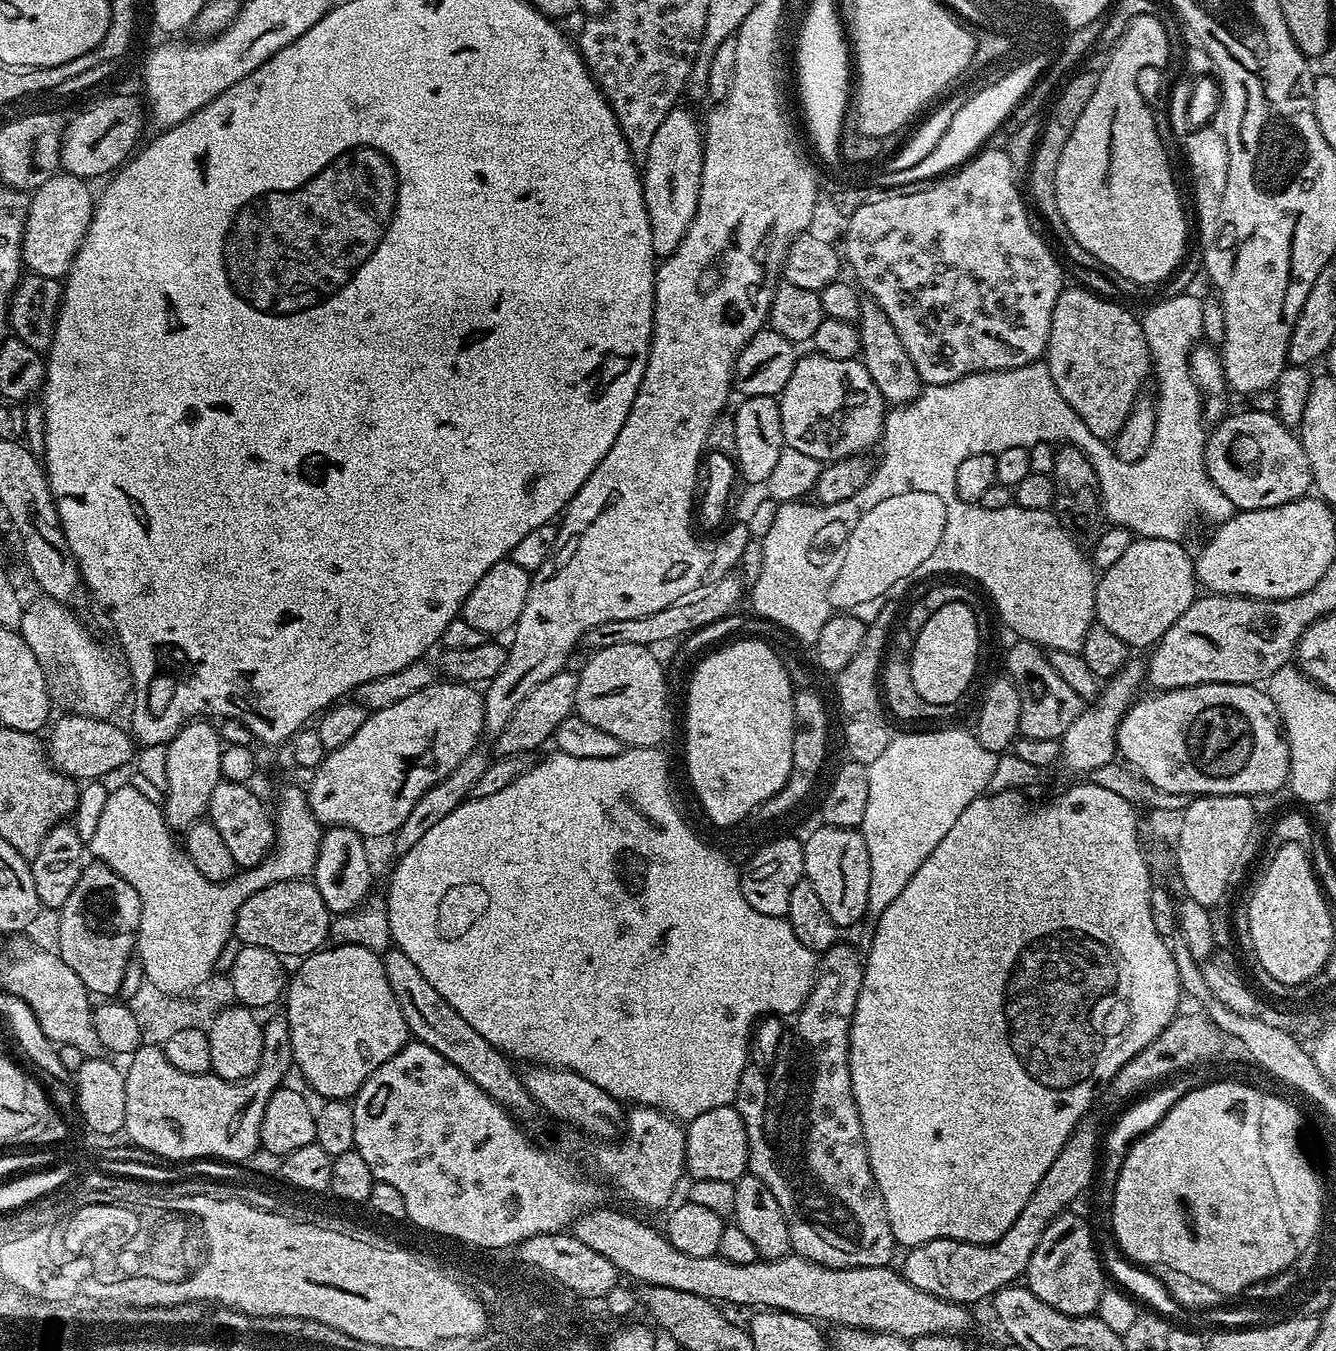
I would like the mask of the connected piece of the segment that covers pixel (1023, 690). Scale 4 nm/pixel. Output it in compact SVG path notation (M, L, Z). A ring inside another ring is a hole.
M1017 639L1016 645L1008 652L1004 664L1008 679L1014 682L1018 690L1018 698L1022 702L1022 718L1020 730L1024 736L1039 740L1060 740L1064 732L1078 718L1082 710L1082 702L1066 681L1050 666L1047 655L1029 640Z

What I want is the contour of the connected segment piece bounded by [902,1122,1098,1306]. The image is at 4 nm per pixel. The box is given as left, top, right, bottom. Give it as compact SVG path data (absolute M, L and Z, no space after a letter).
M1082 1122L1073 1130L1058 1158L1054 1158L1050 1170L1046 1170L1042 1182L1038 1182L1030 1202L1026 1202L1014 1226L1010 1226L1000 1240L995 1244L967 1244L961 1240L938 1239L907 1249L908 1257L902 1267L906 1282L910 1282L910 1286L918 1286L918 1290L926 1290L926 1294L965 1306L973 1306L979 1300L987 1301L1000 1289L1015 1285L1025 1275L1030 1256L1046 1226L1050 1226L1053 1218L1071 1205L1068 1204L1071 1200L1078 1199L1080 1192L1087 1190L1088 1183L1090 1188L1097 1175L1098 1138L1096 1142L1096 1128L1088 1123Z

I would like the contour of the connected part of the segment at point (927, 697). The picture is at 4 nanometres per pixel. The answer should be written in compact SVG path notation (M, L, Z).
M962 602L938 606L938 610L930 614L926 624L914 636L910 666L914 690L918 690L926 702L937 706L954 703L971 686L976 676L976 663L980 660L980 636L982 629L970 606Z

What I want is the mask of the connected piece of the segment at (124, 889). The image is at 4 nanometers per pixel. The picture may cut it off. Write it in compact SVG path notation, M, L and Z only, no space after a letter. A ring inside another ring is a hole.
M99 862L85 863L82 874L78 878L78 886L70 890L70 898L58 909L60 916L60 929L56 932L56 940L60 943L58 954L82 978L84 985L88 987L89 993L96 998L112 998L119 993L122 986L123 975L126 964L131 960L136 950L136 931L140 925L140 899L138 890L110 870L110 866Z

